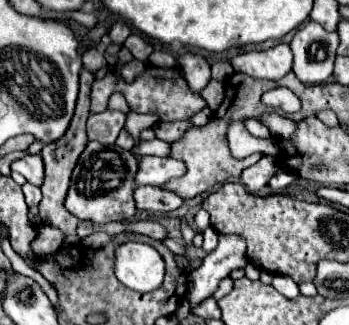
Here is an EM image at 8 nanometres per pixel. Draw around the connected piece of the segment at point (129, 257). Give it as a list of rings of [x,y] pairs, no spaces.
[[[128,241],[116,249],[116,277],[134,291],[151,292],[164,279],[164,261],[152,245]]]

